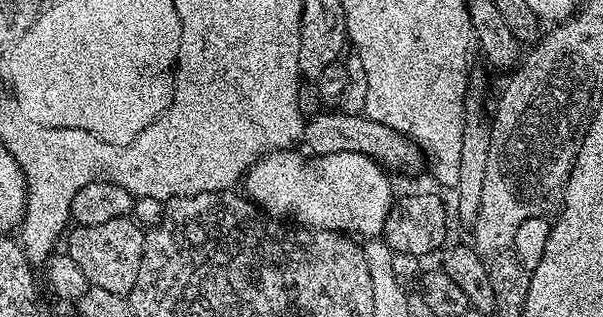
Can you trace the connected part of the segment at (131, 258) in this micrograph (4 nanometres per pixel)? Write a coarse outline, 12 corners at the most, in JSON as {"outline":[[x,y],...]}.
{"outline":[[124,217],[68,230],[90,286],[128,297],[146,230]]}

